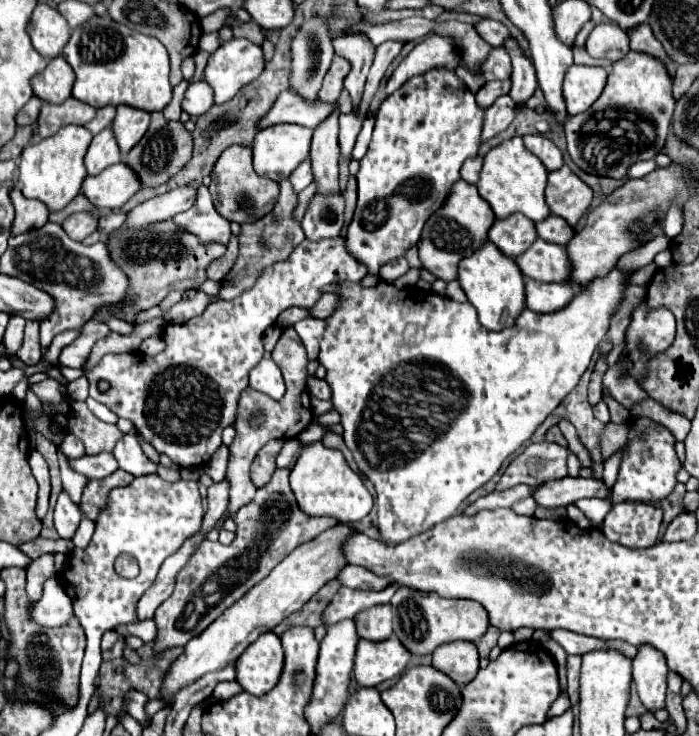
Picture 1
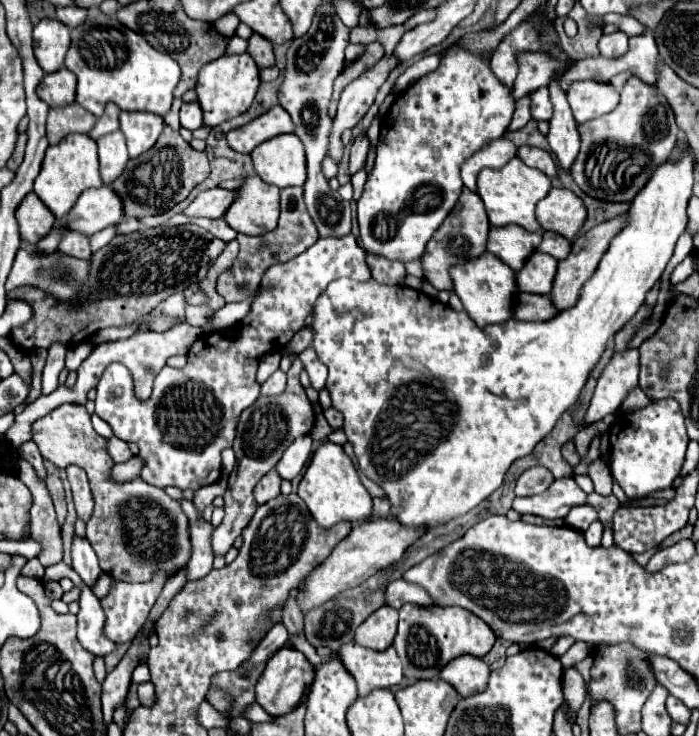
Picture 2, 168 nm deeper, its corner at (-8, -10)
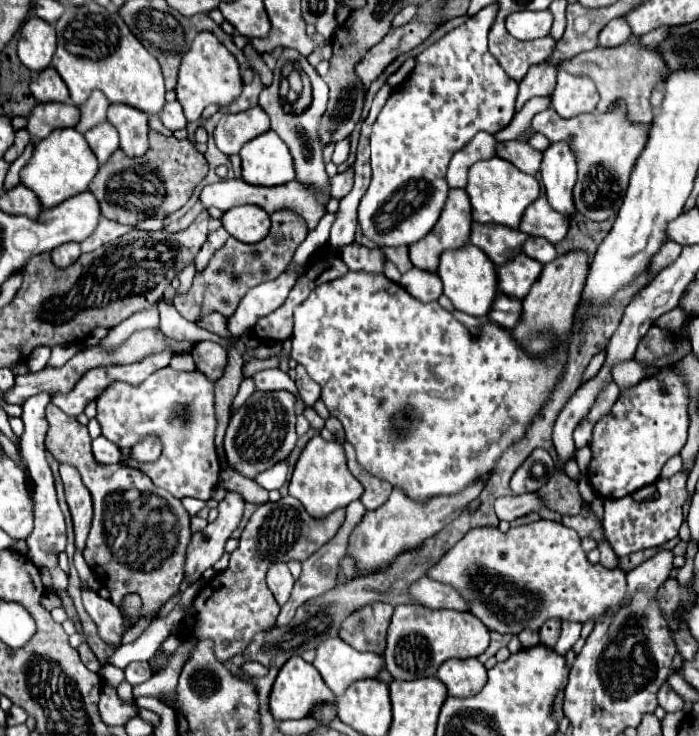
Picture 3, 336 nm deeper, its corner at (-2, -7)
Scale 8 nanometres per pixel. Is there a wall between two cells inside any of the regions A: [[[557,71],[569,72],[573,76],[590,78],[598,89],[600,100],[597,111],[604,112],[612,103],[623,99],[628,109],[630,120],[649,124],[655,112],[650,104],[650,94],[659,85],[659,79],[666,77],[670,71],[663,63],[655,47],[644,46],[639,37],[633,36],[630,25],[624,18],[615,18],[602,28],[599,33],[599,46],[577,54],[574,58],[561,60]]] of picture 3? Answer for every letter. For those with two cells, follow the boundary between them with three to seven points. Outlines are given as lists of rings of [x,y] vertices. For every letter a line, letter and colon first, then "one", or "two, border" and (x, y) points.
A: two, border (632, 36), (615, 47), (601, 47), (599, 44)

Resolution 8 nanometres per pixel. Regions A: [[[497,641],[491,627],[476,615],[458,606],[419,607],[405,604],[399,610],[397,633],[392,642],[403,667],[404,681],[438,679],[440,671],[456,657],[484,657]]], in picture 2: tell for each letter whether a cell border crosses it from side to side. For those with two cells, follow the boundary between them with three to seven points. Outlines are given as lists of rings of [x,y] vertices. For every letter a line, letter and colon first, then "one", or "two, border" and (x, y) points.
A: one

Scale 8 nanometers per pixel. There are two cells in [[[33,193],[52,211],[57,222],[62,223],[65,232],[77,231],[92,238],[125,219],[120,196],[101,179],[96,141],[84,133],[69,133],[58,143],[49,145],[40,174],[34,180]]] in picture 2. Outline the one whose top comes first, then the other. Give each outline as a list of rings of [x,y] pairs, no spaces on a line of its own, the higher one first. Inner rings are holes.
[[[69,133],[46,149],[40,174],[34,180],[33,193],[52,211],[57,222],[62,223],[82,192],[102,185],[96,141],[84,133]]]
[[[103,184],[80,194],[74,207],[62,220],[62,228],[65,232],[77,231],[78,234],[92,238],[92,235],[119,224],[123,219],[125,217],[120,196],[116,195],[112,186]]]

